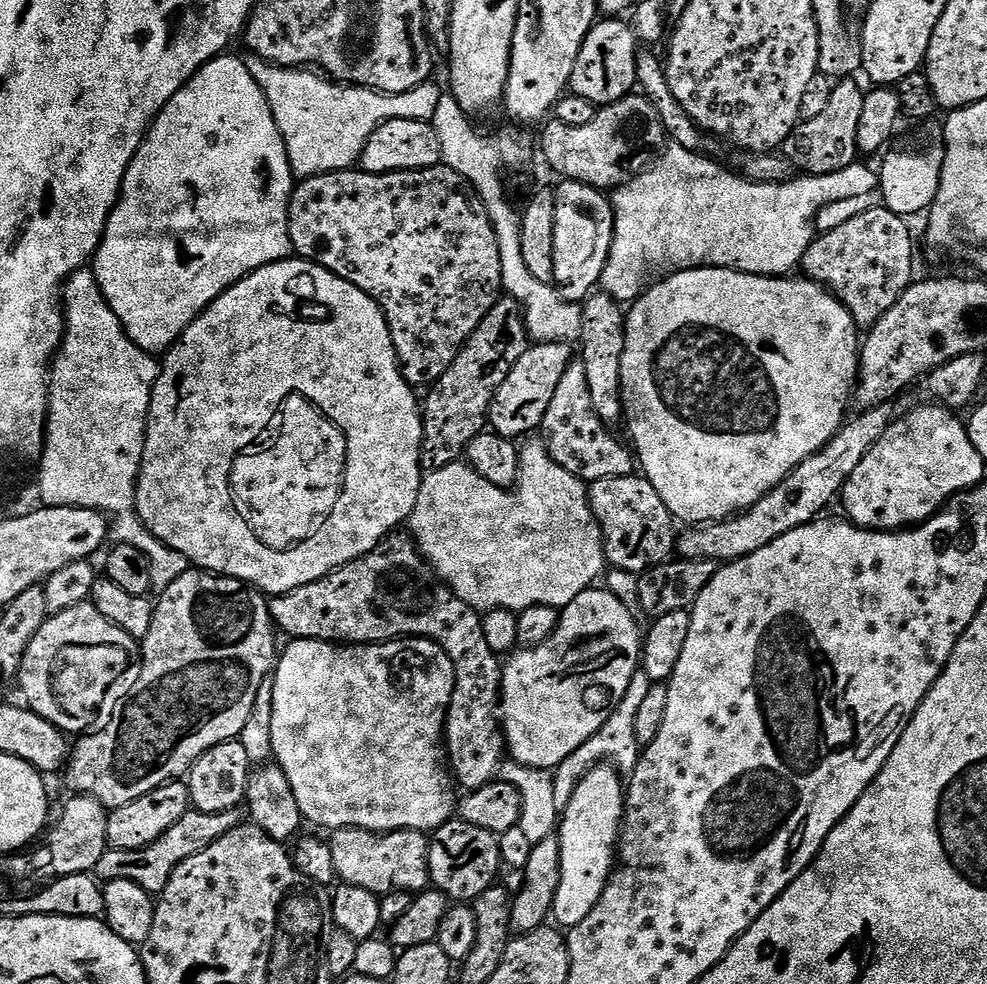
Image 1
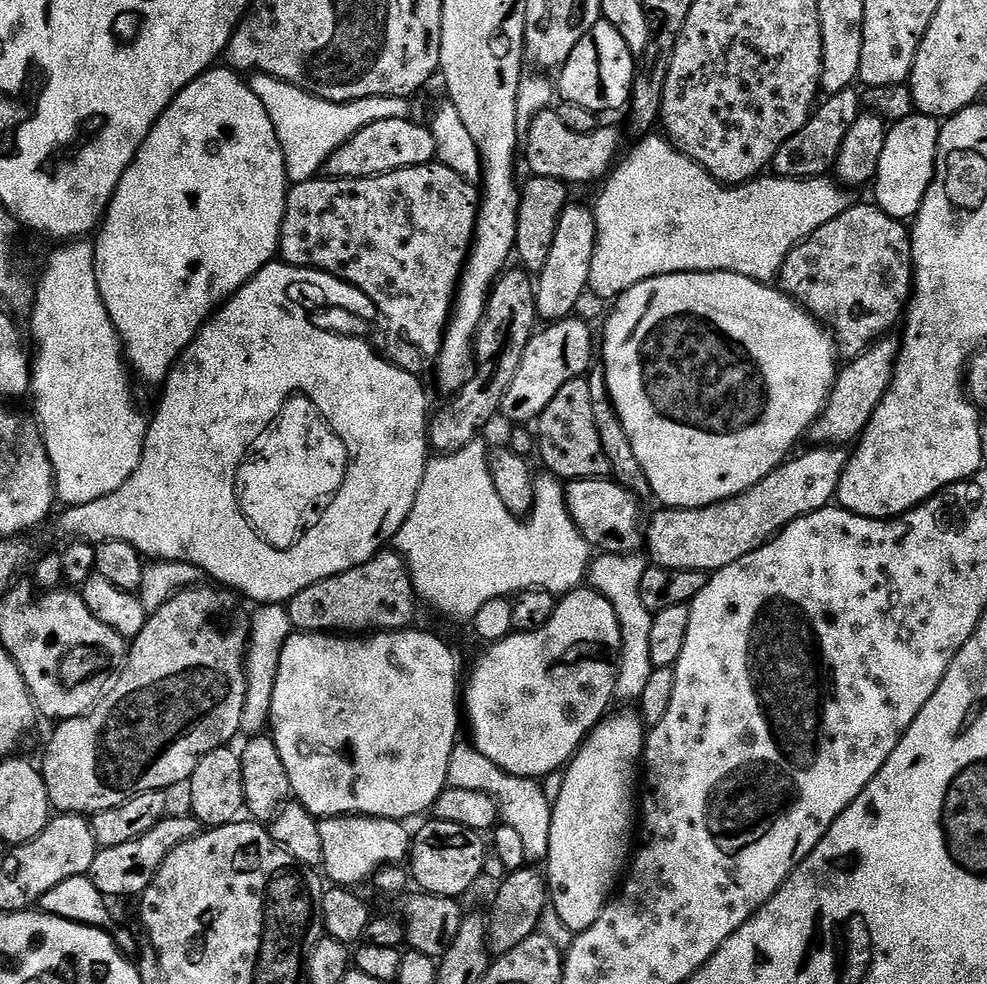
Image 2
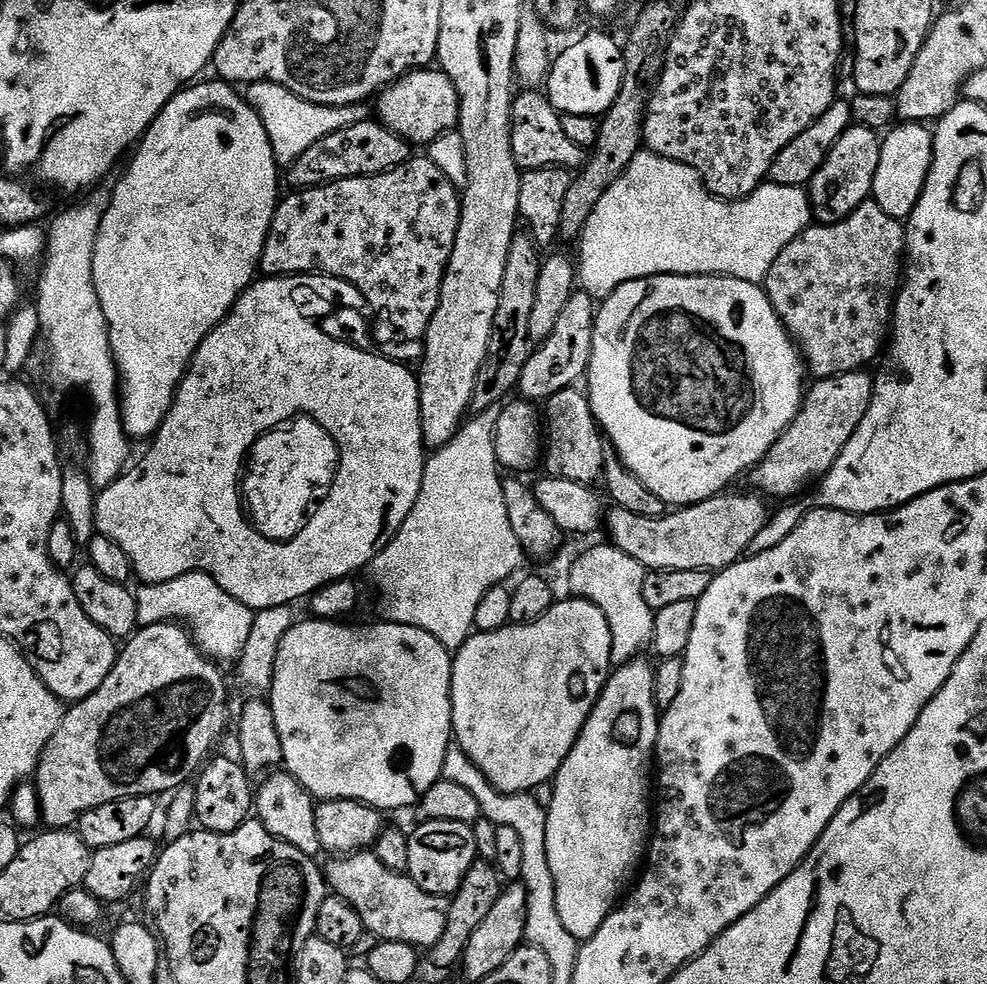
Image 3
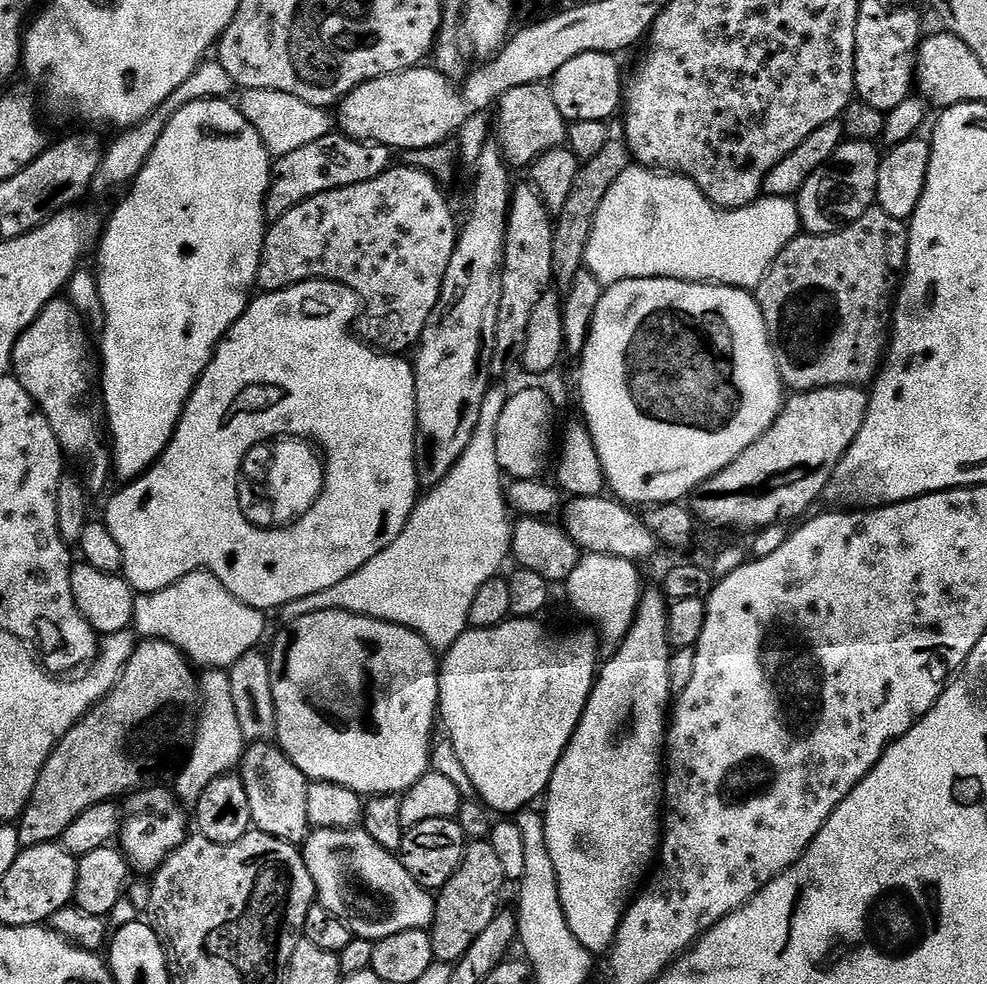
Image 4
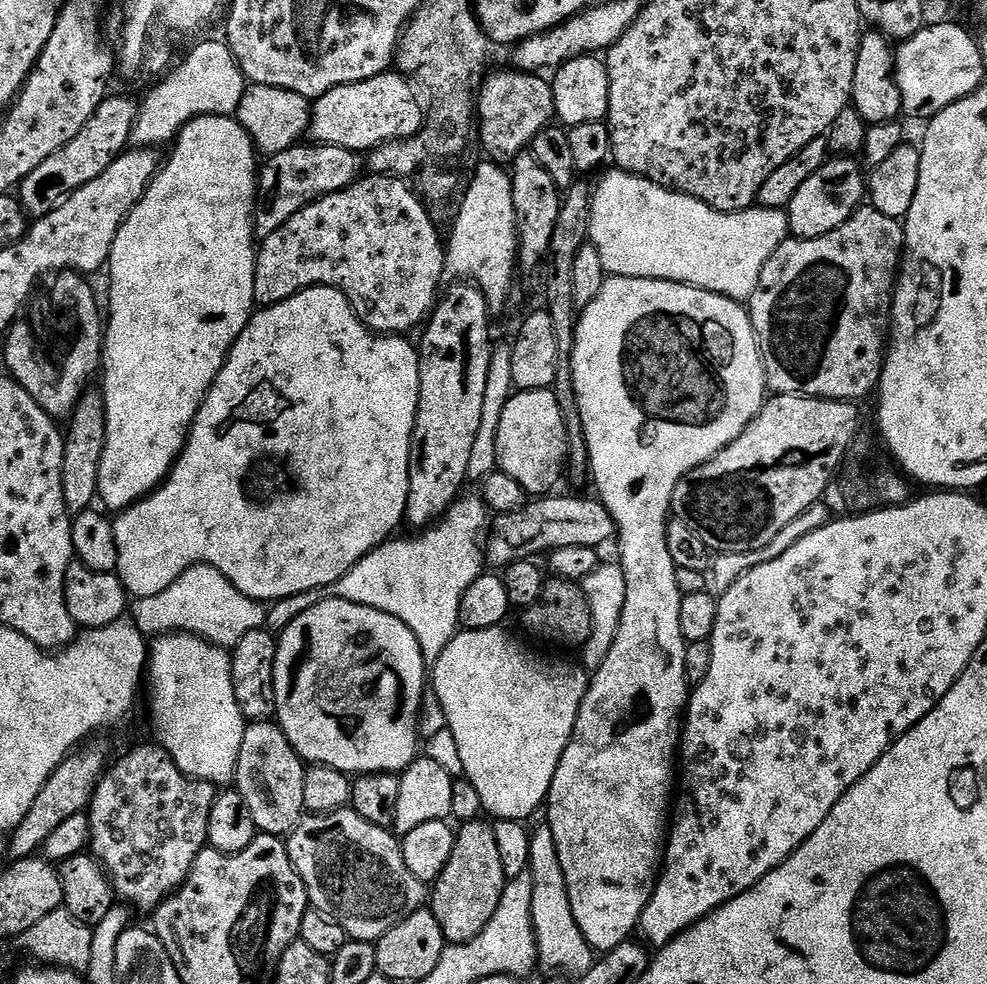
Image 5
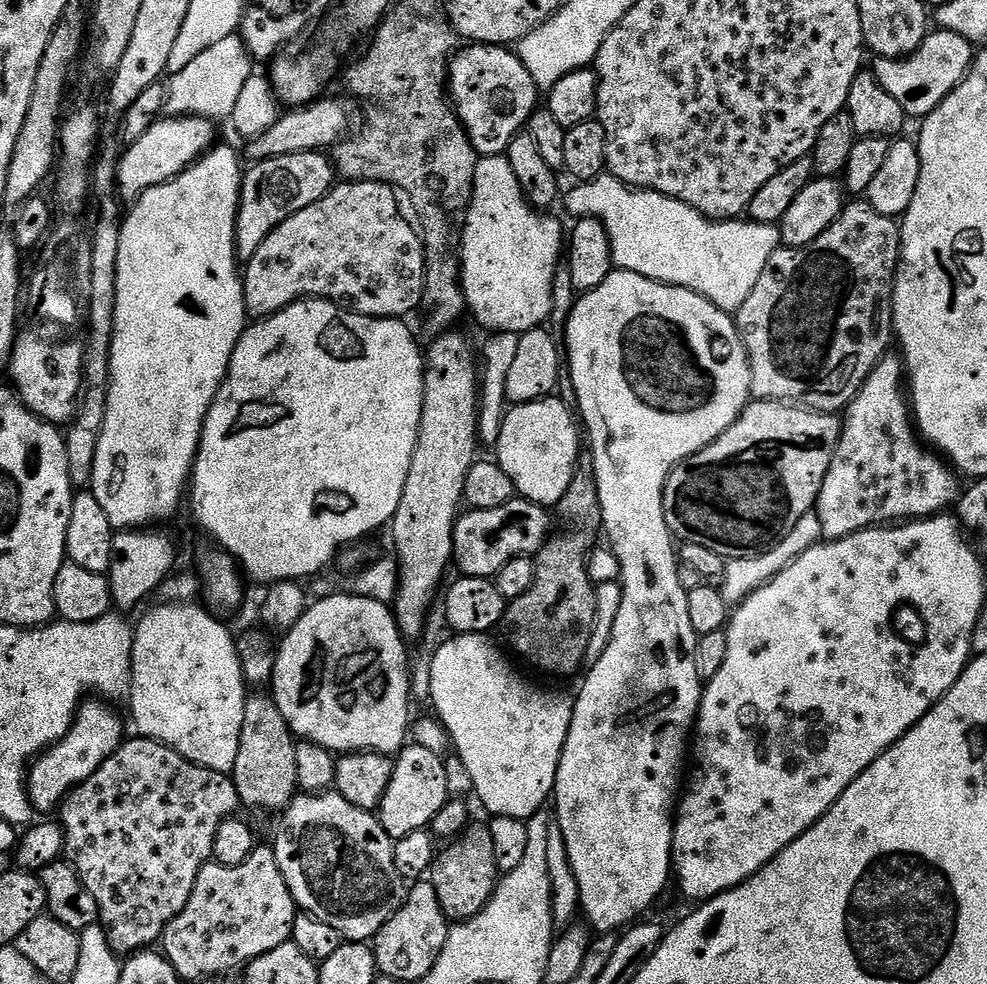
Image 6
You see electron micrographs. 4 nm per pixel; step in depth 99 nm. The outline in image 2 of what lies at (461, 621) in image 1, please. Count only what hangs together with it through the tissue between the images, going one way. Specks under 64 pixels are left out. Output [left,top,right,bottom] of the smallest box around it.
[286,550,418,634]

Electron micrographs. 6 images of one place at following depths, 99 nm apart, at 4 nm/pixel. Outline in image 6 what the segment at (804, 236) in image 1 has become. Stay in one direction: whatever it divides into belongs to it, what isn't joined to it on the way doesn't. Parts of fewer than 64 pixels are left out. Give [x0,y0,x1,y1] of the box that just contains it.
[568,174,781,314]

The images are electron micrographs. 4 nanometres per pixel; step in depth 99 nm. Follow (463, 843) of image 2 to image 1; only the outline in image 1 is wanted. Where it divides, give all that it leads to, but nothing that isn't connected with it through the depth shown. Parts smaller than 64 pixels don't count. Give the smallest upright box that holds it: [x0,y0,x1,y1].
[428,818,502,902]

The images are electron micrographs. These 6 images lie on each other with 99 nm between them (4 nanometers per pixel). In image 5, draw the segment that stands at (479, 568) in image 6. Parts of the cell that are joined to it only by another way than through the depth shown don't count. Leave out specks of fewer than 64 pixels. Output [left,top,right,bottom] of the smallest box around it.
[483,495,617,570]

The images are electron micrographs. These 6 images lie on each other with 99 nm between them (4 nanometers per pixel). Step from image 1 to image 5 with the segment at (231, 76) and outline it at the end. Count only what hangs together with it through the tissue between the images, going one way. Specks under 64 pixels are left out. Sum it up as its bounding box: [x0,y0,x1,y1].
[98,116,258,510]

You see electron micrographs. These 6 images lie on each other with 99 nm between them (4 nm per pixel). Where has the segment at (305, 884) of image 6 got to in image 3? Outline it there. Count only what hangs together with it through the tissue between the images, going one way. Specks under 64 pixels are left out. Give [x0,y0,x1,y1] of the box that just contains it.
[326,850,449,950]

